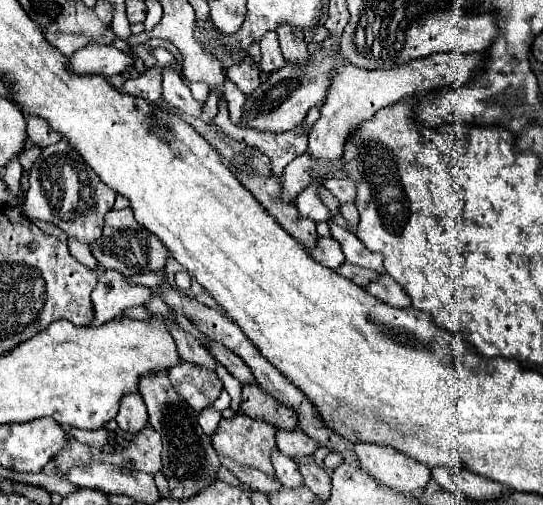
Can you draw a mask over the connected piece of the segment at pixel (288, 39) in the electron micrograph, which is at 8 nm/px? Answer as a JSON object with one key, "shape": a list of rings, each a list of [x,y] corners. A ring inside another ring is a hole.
{"shape":[[[279,25],[277,27],[277,35],[279,35],[279,43],[281,43],[281,51],[287,63],[303,63],[309,57],[307,51],[307,43],[303,43],[297,35],[295,29],[289,25]]]}

